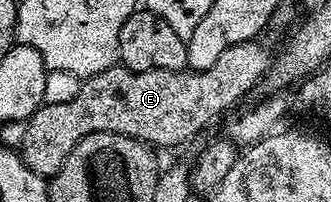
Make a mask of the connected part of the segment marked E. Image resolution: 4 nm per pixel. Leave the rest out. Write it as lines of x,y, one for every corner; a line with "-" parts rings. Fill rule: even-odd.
262,41
237,43
224,53
220,53
216,65
207,71
169,71
168,69
152,69
151,71
130,71
121,65
104,69
98,75
91,75
81,84
78,94
72,101
50,104
45,102
25,120
26,132
20,148
22,159
32,169
41,175
52,177
64,165
68,153
76,149
85,135
97,131
111,131
127,135
133,139
141,139
143,143
158,147
178,147
189,141
193,135
198,135
217,115
222,115
241,95
261,84
272,64
272,54

